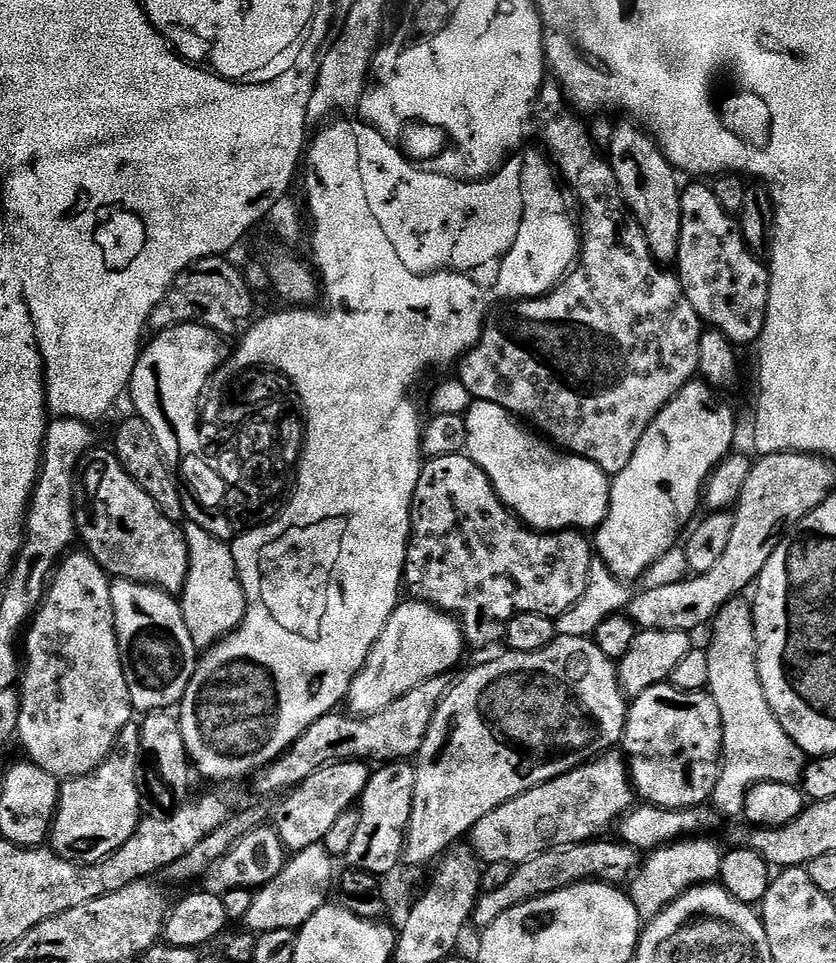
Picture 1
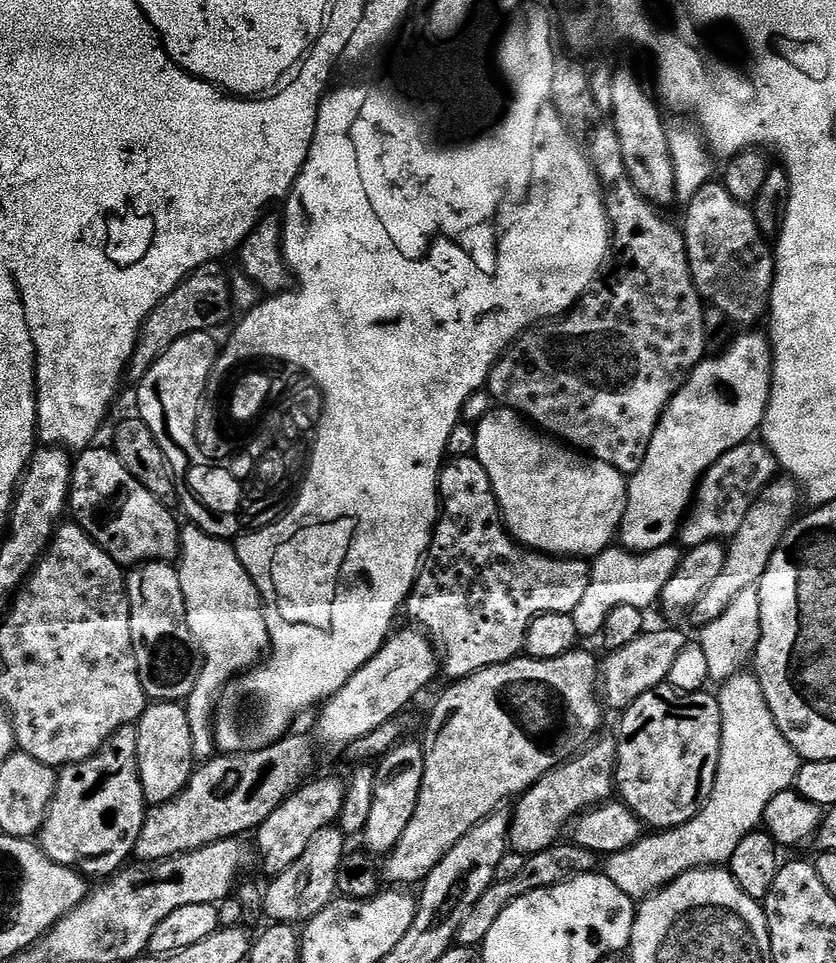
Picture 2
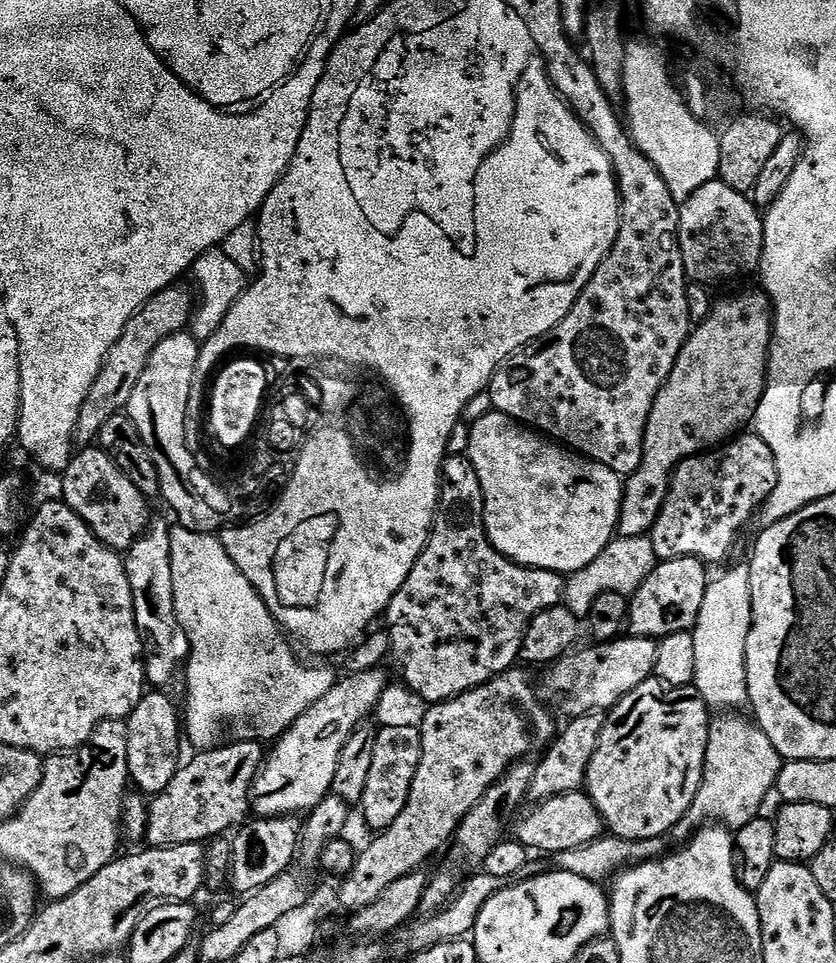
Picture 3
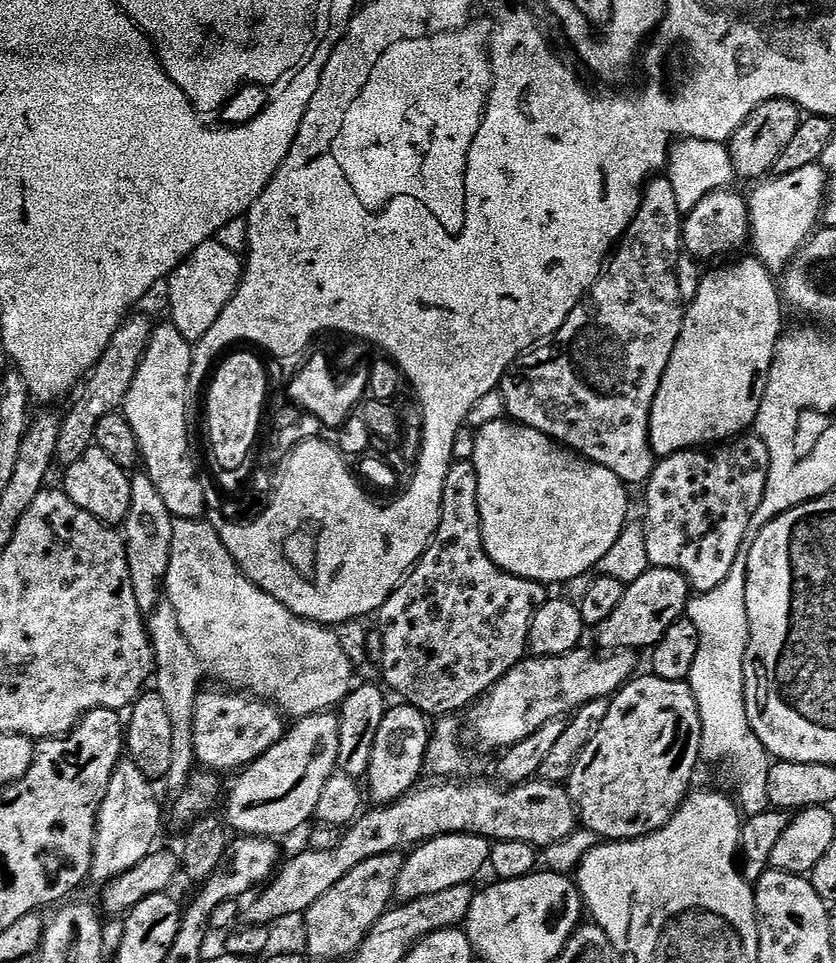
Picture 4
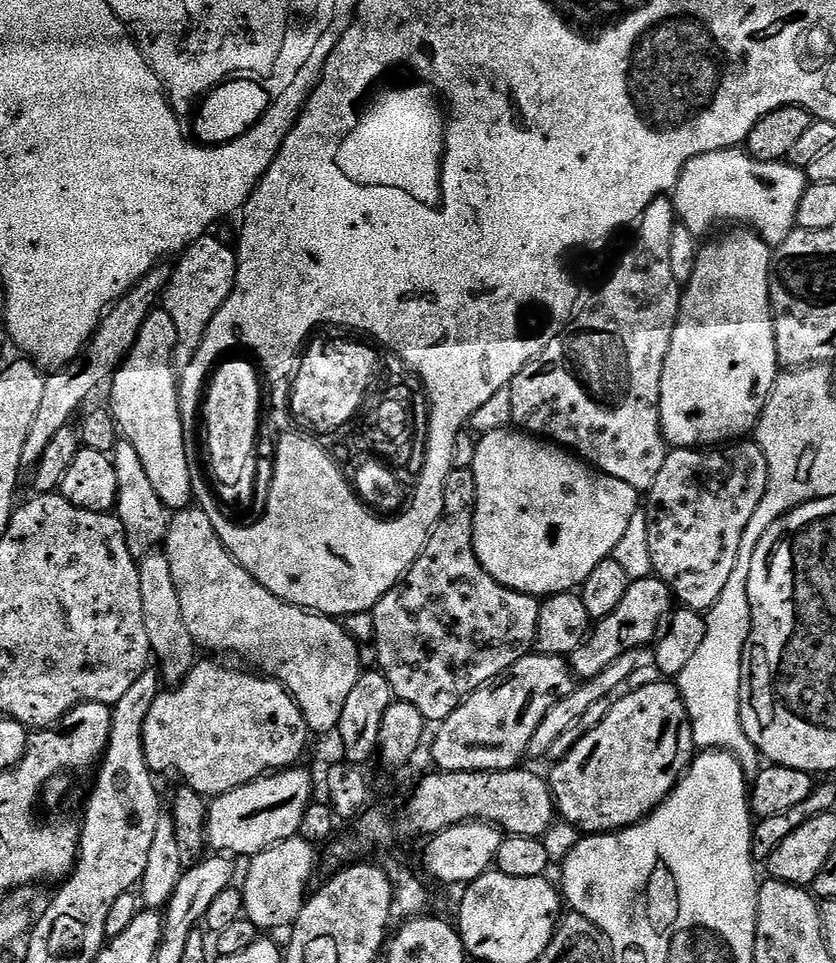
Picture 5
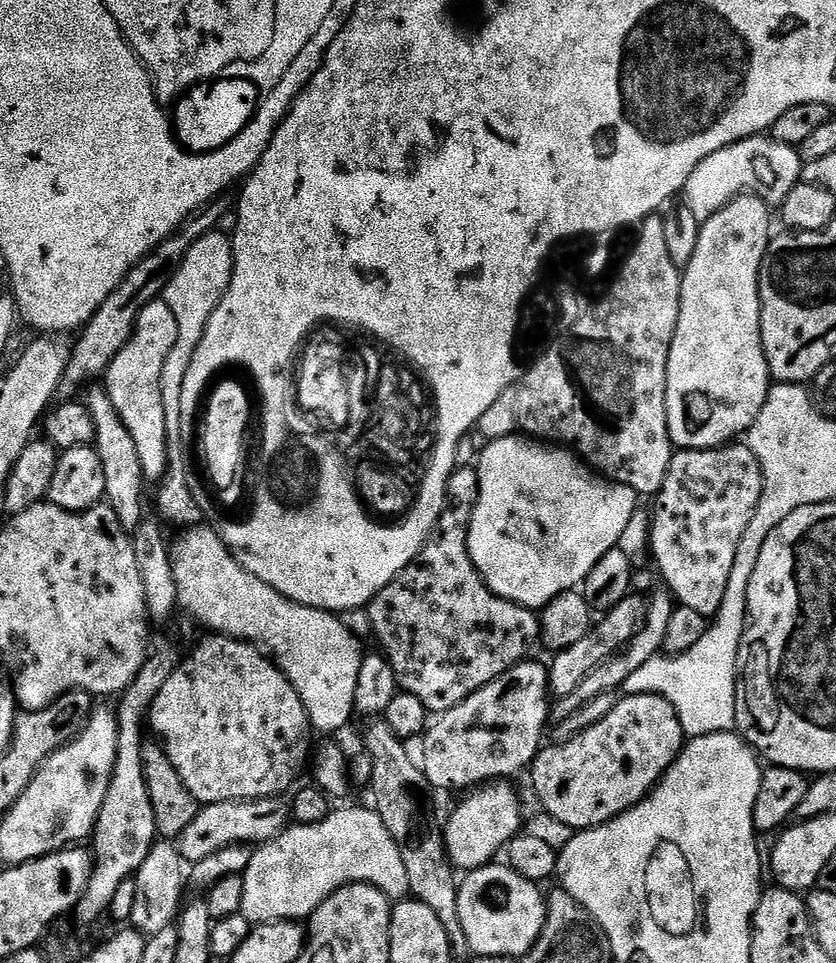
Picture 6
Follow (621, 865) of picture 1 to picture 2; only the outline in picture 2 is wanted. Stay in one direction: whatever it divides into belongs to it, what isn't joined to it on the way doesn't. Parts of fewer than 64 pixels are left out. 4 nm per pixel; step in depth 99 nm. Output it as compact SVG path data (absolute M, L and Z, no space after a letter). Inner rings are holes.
M557 842L551 848L531 853L522 870L519 870L514 878L509 881L496 880L485 892L480 893L480 899L467 909L466 915L461 919L460 927L456 929L455 943L468 946L471 945L471 940L483 941L484 935L488 933L488 927L498 918L498 914L509 900L516 900L535 888L548 888L552 884L558 884L562 880L569 879L570 874L591 873L592 860L594 860L593 853L571 842Z

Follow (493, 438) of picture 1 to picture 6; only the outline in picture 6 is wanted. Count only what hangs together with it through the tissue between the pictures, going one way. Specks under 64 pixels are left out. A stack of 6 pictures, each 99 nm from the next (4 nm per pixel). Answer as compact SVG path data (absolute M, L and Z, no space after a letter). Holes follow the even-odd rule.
M513 434L500 437L497 440L488 440L484 445L484 453L480 456L478 471L480 474L480 493L476 499L476 509L472 512L472 521L468 524L468 549L474 566L480 571L480 577L486 582L486 586L494 594L506 598L510 602L520 604L524 608L539 610L549 607L552 599L563 592L579 589L584 579L594 570L598 558L606 554L610 549L617 547L622 538L622 530L630 522L634 510L638 506L638 493L625 484L617 484L615 480L609 480L593 470L580 459L575 451L564 446L557 446L552 442L541 442L536 438L529 438L524 434Z

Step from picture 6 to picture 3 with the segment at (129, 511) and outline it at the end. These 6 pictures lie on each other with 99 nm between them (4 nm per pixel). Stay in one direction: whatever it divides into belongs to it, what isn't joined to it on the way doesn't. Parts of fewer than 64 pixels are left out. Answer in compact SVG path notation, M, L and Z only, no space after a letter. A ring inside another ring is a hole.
M153 519L139 539L125 553L124 569L134 598L135 624L144 644L144 674L149 685L160 688L168 683L187 661L189 639L174 610L173 558L170 554L171 525Z

